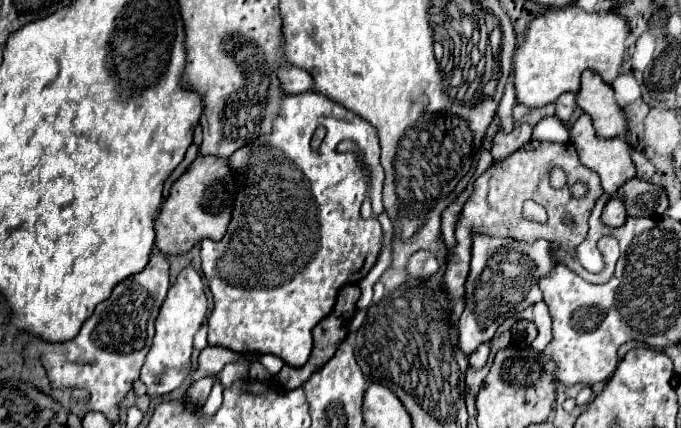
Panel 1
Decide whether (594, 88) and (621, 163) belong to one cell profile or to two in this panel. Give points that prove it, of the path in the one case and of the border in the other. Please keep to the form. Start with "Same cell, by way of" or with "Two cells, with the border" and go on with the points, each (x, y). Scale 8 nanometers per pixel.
Two cells, with the border (584, 113), (588, 114), (593, 119), (593, 124), (597, 136), (606, 139), (627, 136)

